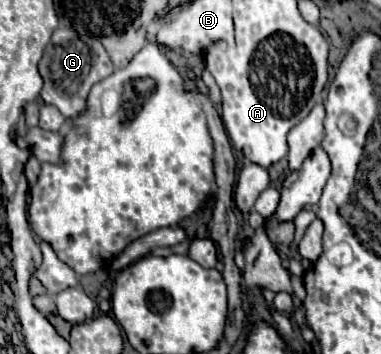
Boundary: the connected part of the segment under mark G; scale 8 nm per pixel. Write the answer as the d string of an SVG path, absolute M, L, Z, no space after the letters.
M57 28L39 62L39 74L43 78L41 98L43 102L57 106L65 118L77 118L87 106L87 94L91 86L107 78L113 70L113 62L99 40L79 36L75 30Z

